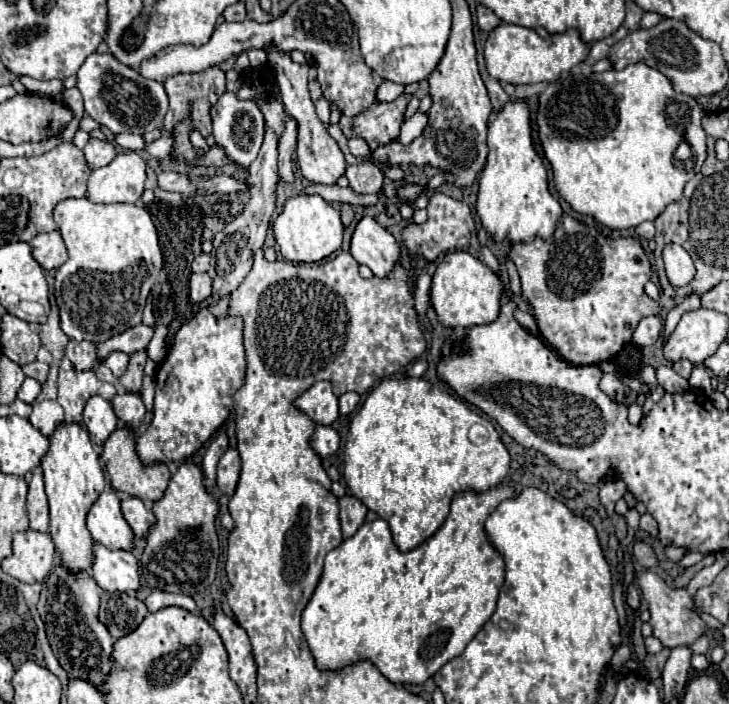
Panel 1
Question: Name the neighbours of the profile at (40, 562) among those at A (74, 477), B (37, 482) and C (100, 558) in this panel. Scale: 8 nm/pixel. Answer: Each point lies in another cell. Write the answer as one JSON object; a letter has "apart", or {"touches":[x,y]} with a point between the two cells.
{"A":{"touches":[54,546]},"B":{"touches":[38,531]},"C":"apart"}

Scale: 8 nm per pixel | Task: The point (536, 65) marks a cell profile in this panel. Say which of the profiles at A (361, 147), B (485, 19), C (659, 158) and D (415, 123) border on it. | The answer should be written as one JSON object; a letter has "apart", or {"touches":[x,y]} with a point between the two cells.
{"A":"apart","B":{"touches":[496,27]},"C":{"touches":[564,74]},"D":"apart"}

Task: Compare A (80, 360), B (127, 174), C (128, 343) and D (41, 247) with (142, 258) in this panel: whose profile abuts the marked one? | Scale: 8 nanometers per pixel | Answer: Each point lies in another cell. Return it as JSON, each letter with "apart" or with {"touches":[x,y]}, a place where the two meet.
{"A":{"touches":[84,340]},"B":{"touches":[111,203]},"C":{"touches":[119,333]},"D":{"touches":[65,247]}}

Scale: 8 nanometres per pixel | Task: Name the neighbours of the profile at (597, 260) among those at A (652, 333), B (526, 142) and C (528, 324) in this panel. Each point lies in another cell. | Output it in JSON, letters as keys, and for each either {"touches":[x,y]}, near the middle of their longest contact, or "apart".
{"A":{"touches":[639,322]},"B":{"touches":[539,236]},"C":{"touches":[535,322]}}

